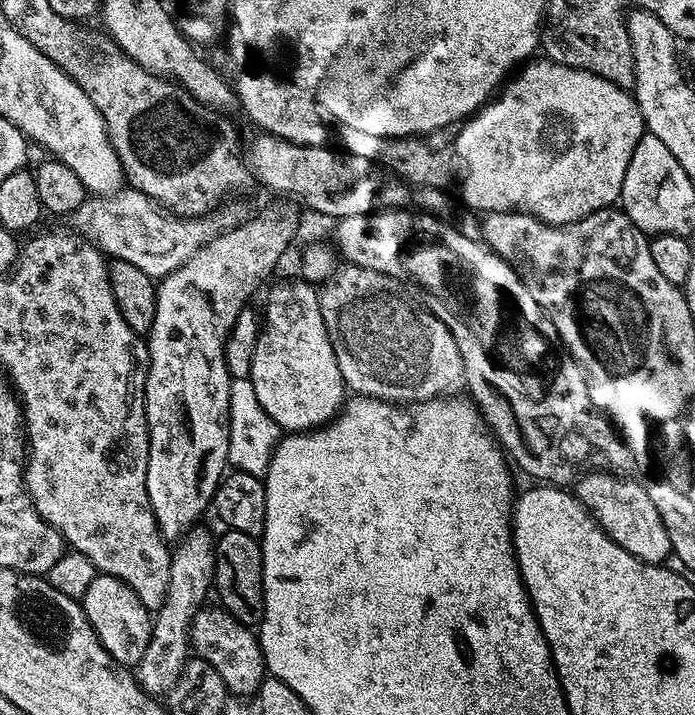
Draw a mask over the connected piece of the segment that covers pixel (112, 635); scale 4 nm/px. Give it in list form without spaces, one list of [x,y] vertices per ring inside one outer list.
[[[97,574],[94,582],[90,582],[90,586],[86,586],[82,603],[94,634],[98,634],[98,638],[110,654],[110,658],[114,658],[117,665],[120,666],[139,664],[142,654],[150,642],[154,623],[149,605],[143,604],[138,598],[138,594],[134,594],[134,590],[130,590],[130,586],[126,586],[126,582],[103,574]]]

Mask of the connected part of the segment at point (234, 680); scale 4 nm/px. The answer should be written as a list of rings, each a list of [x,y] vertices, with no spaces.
[[[204,606],[192,619],[190,644],[199,659],[209,663],[221,675],[222,682],[233,697],[248,698],[259,693],[266,669],[260,649],[260,637],[249,625],[238,622],[219,606]]]

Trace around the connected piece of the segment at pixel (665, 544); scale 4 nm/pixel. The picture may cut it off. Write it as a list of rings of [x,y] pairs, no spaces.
[[[585,472],[575,481],[574,495],[600,523],[602,531],[622,546],[622,550],[634,554],[634,558],[643,564],[663,565],[672,554],[670,537],[650,502],[647,487],[632,479],[636,478],[610,472]]]

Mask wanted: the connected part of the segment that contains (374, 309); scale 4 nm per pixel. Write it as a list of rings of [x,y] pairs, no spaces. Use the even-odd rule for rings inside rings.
[[[349,263],[337,267],[334,274],[319,285],[318,297],[320,299],[322,322],[326,326],[326,334],[330,338],[330,346],[334,350],[336,368],[340,372],[340,377],[344,380],[345,389],[347,389],[349,393],[358,396],[369,396],[375,400],[385,400],[387,404],[411,406],[420,403],[422,400],[434,400],[447,397],[449,394],[455,393],[452,391],[454,391],[456,387],[461,387],[464,379],[464,363],[460,357],[458,346],[450,334],[450,330],[446,330],[446,326],[443,322],[432,312],[428,311],[427,308],[421,306],[419,303],[416,303],[417,305],[412,304],[412,300],[407,294],[409,295],[405,285],[401,283],[401,281],[390,278],[386,274],[378,274],[378,270],[370,270],[369,268],[363,268],[357,264]]]

